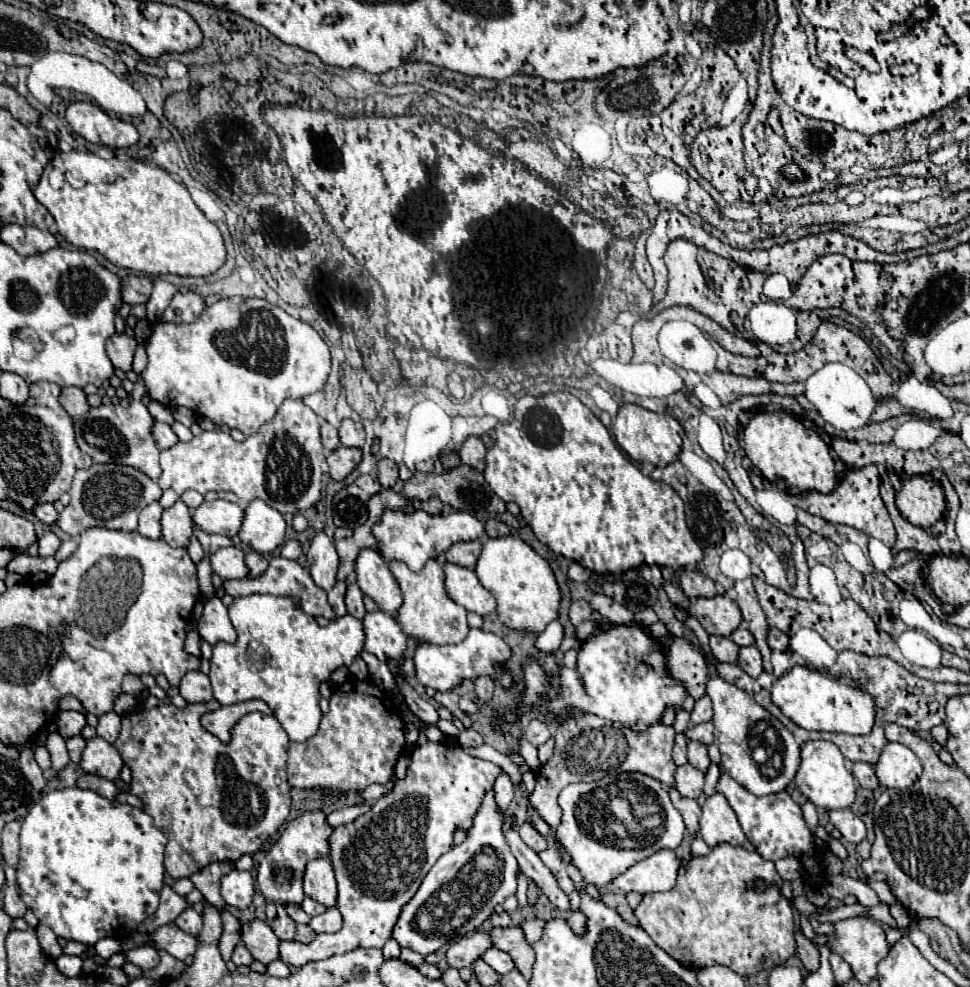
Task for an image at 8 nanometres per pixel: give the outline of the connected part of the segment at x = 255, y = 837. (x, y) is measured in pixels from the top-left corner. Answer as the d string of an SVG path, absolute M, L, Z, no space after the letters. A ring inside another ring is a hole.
M212 699L206 703L190 703L184 709L164 703L142 713L128 713L122 719L122 731L114 743L122 761L132 769L130 793L144 803L144 811L154 823L170 835L164 867L172 879L190 877L216 861L238 861L246 853L256 853L290 813L290 785L286 781L290 739L278 719L258 711L246 713L230 729L230 743L222 743L200 725L200 715L218 707L220 703Z

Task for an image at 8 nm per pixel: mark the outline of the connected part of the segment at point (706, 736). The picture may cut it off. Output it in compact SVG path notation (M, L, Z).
M708 721L708 723L700 723L700 725L696 725L696 727L694 727L692 731L688 731L686 735L688 735L688 739L696 739L696 741L700 741L700 743L710 745L710 743L714 741L712 731L714 731L714 725L712 725L712 721Z

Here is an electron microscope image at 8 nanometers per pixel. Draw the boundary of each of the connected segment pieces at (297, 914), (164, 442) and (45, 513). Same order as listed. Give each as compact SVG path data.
M287 904L285 905L286 911L289 916L296 922L300 924L309 924L311 921L311 916L305 913L300 905L297 904Z
M160 421L154 423L154 427L152 427L152 435L154 435L156 447L158 447L160 451L164 451L164 449L168 449L168 447L172 447L172 445L178 443L178 437L176 437L176 433L170 429L170 425L160 423Z
M52 503L38 505L32 513L34 513L40 521L44 521L44 523L56 523L56 519L58 519L58 513L56 513L56 509L54 509Z

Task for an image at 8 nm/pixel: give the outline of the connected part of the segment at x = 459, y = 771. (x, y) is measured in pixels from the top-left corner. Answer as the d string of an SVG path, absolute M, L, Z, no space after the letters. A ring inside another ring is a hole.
M426 743L412 751L412 759L406 771L406 777L396 781L392 791L384 793L368 813L360 815L358 819L340 825L332 831L328 837L330 843L330 861L334 865L336 881L338 881L338 901L336 907L342 913L344 927L330 935L318 935L312 943L304 945L298 941L282 941L280 943L280 959L286 965L302 967L310 961L328 959L336 953L346 953L356 947L384 947L384 943L390 939L390 929L394 927L394 921L398 919L398 913L410 897L418 891L418 885L422 883L422 877L432 869L438 857L446 853L452 847L452 835L456 827L470 829L470 821L474 813L478 811L478 805L482 803L482 797L486 789L492 789L498 773L502 769L490 761L472 757L464 753L460 747L454 747L450 743ZM416 845L424 855L416 855Z

